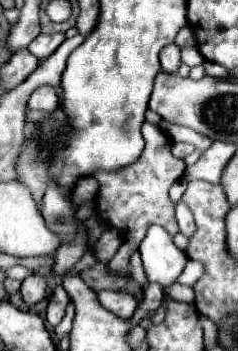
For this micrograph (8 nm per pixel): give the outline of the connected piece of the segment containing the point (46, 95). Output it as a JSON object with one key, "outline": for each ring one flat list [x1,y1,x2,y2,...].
{"outline":[[39,86,29,98,29,110,53,112,55,108,57,108,57,94,53,86]]}

